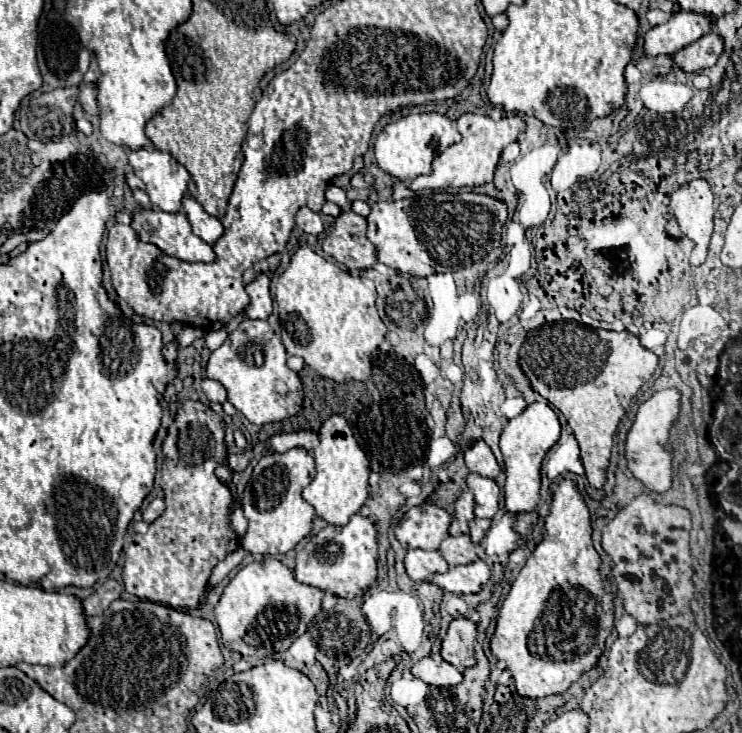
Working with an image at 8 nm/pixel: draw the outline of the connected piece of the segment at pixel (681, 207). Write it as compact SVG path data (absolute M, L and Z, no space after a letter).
M692 180L678 188L670 198L670 208L676 214L680 230L694 242L694 250L690 254L692 266L700 266L706 260L714 218L712 200L714 196L706 180Z

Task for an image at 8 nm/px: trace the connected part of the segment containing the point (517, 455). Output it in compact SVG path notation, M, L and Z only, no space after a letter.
M538 400L526 406L522 414L508 420L500 436L500 450L506 462L506 486L504 486L506 510L522 514L536 508L540 500L540 466L546 452L558 442L558 438L560 438L560 420L546 400Z

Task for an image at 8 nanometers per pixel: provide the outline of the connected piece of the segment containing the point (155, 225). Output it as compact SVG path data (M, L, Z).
M138 210L136 216L132 218L132 228L138 230L138 234L144 242L156 244L168 256L180 258L184 262L214 262L216 260L212 246L206 244L202 238L198 238L192 232L190 222L188 222L186 214L182 214L182 212L168 214L168 212L162 212L162 210Z

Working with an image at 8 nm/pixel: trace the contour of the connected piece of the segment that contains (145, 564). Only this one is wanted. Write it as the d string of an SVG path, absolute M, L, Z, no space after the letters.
M184 400L174 418L174 426L178 428L178 440L176 440L178 462L172 468L166 468L166 462L162 464L162 490L164 490L166 510L158 520L154 520L150 524L146 534L132 536L132 542L124 550L126 560L124 560L122 578L124 578L126 592L138 596L140 600L152 600L152 602L158 602L164 606L188 610L188 608L196 608L200 604L212 568L220 560L224 560L226 554L236 550L240 540L228 524L232 494L230 494L228 486L222 484L214 476L214 468L218 466L216 444L220 440L224 440L222 416L218 416L210 406L206 406L202 402Z

